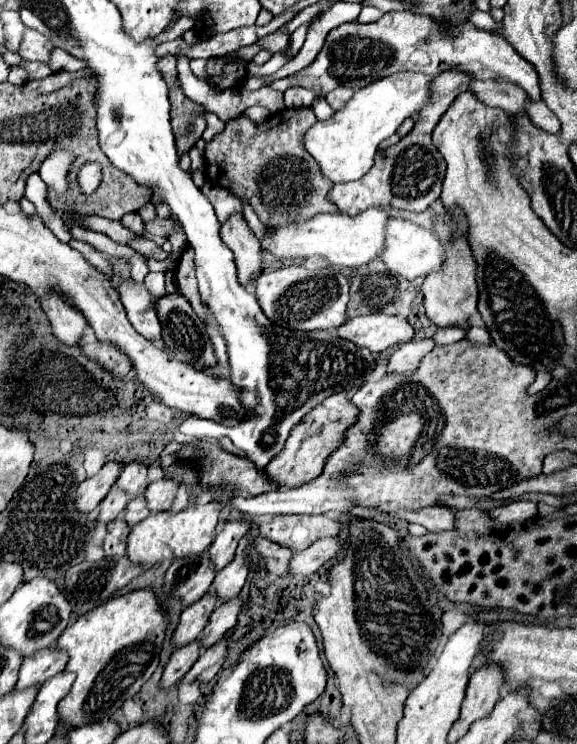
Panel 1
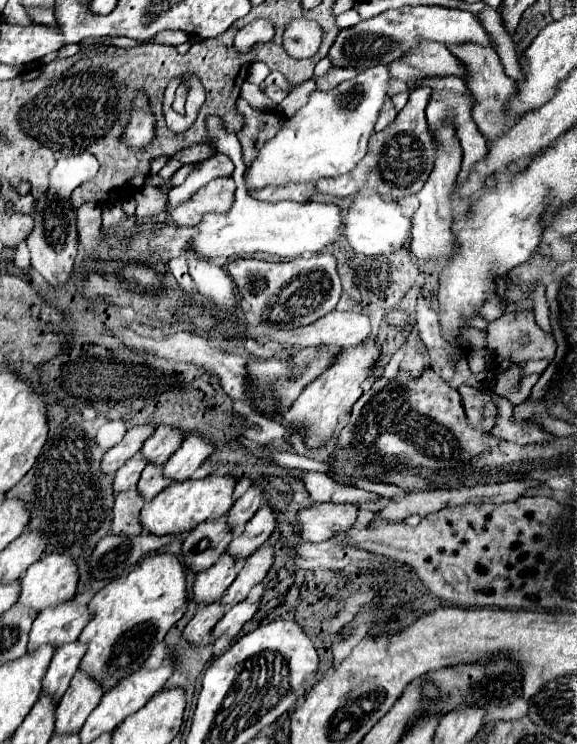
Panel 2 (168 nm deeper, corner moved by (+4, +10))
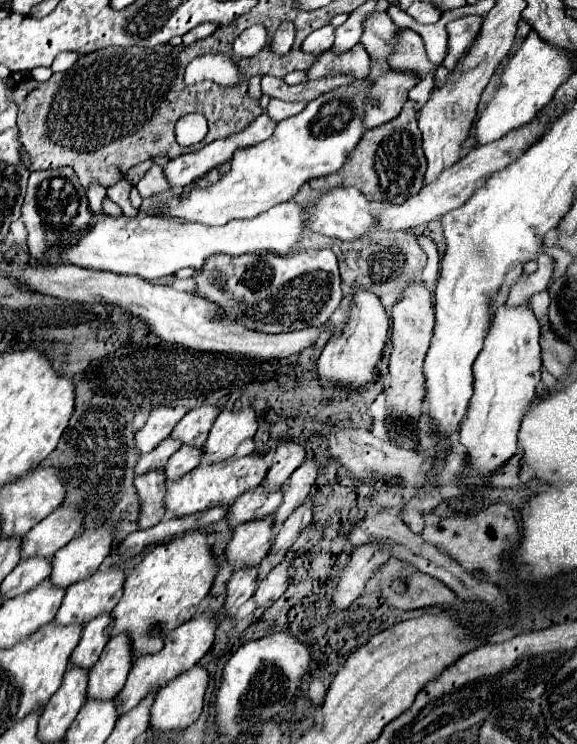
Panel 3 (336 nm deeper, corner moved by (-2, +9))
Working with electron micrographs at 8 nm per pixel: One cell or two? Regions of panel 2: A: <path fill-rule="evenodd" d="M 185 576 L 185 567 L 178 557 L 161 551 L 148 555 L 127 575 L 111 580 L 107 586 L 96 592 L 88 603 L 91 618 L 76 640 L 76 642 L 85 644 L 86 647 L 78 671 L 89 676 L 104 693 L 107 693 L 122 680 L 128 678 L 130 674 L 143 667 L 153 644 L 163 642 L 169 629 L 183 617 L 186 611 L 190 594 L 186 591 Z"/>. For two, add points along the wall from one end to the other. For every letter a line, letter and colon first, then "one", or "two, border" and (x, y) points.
A: one

